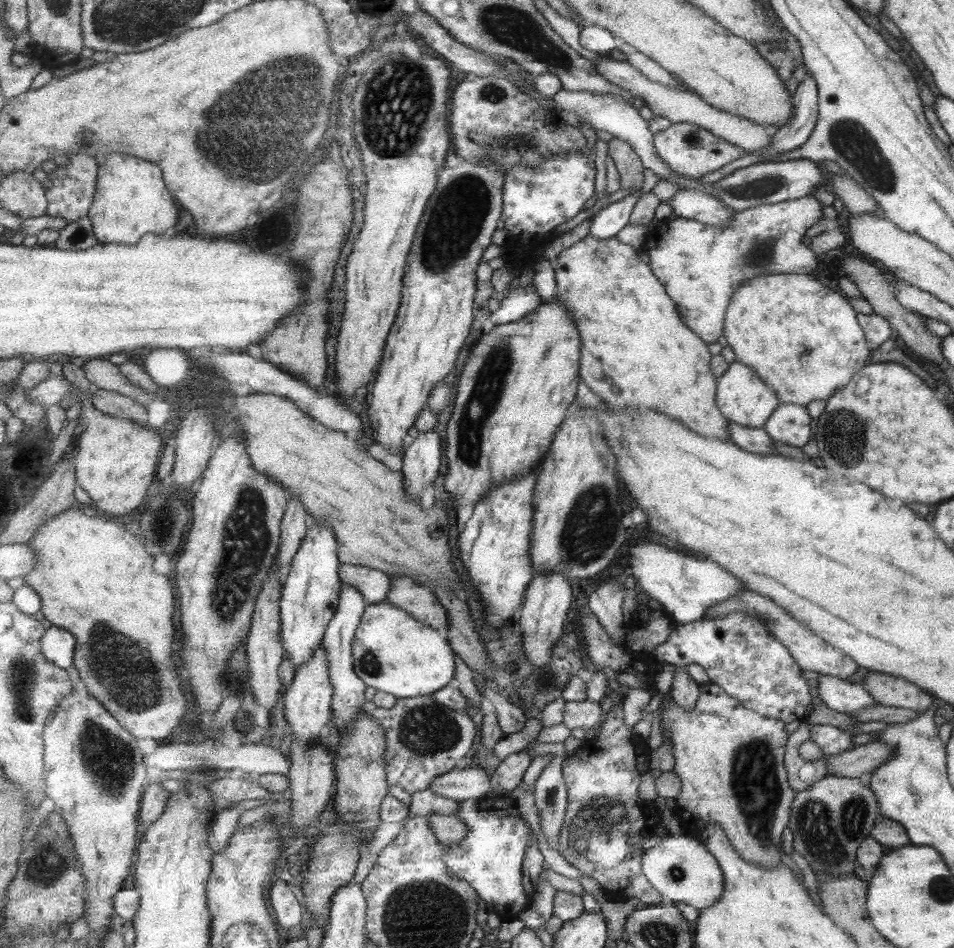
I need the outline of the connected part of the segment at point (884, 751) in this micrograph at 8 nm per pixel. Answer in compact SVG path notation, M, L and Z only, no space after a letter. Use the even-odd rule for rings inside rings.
M876 740L855 745L844 753L824 757L826 775L859 778L863 772L871 772L884 763L892 750Z

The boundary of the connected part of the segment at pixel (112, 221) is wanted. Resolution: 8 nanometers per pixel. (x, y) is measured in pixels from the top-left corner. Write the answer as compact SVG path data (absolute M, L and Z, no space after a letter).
M115 152L107 154L107 158L100 158L97 192L89 217L101 245L137 246L145 234L165 234L165 230L175 226L179 222L179 210L175 198L165 186L163 172L157 164Z

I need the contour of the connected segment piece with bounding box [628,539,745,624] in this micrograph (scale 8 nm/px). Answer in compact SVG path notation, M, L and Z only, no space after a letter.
M637 539L629 549L628 564L638 589L660 607L675 624L689 624L704 618L707 608L725 602L725 598L745 592L743 583L710 560L699 561L673 551L666 543L655 544Z

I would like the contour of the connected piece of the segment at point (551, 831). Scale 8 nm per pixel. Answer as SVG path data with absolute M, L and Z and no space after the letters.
M554 755L540 774L534 788L536 806L540 810L542 832L547 840L558 838L569 804L569 791L564 775L566 756Z

